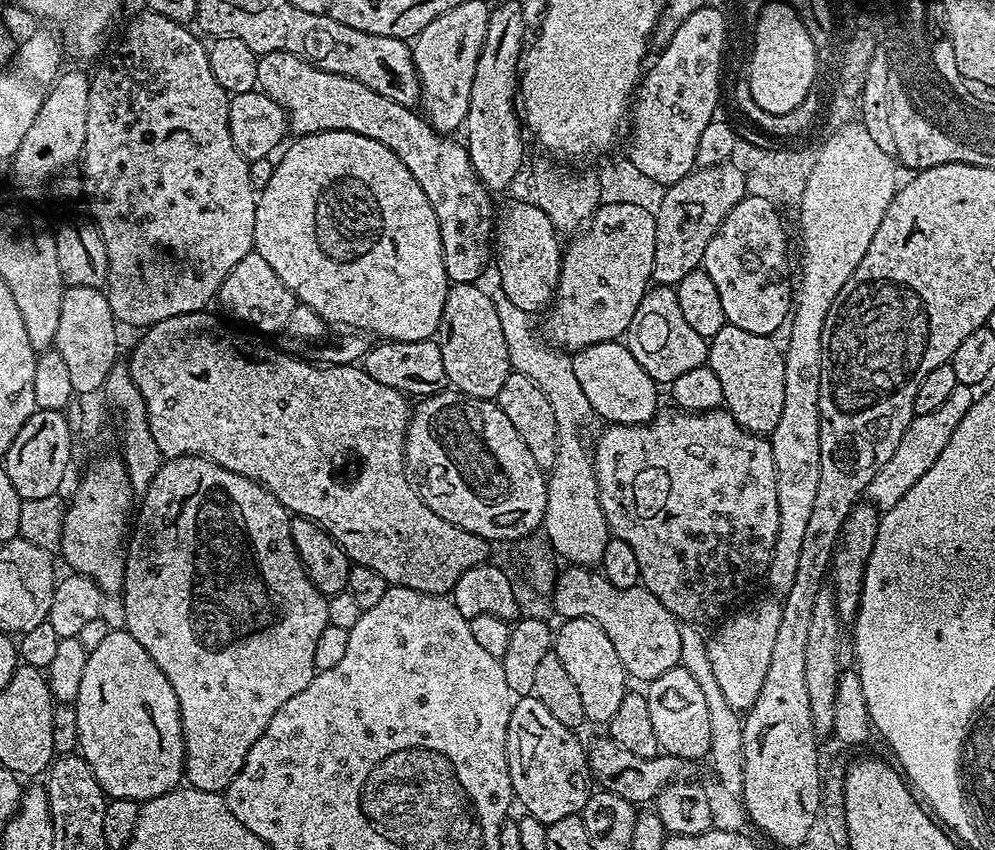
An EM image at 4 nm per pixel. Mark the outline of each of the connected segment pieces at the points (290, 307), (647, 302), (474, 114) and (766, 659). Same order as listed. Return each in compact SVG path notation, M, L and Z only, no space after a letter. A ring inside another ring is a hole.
M255 250L246 254L230 274L226 274L226 282L222 282L218 304L221 304L230 315L244 324L253 324L260 332L284 332L287 329L292 312L297 306L297 299L286 282L274 274L274 269L266 263L266 258Z
M652 286L644 293L628 327L626 345L642 369L660 386L671 386L682 374L708 363L708 340L686 326L686 318L682 318L682 309L678 307L678 294L672 286Z
M519 3L500 4L491 9L492 17L486 30L482 50L478 54L478 66L474 66L474 86L470 86L470 106L462 125L463 143L468 149L468 157L478 178L489 192L499 194L503 188L512 184L512 179L520 172L524 164L524 136L522 116L518 111L518 81L520 79L520 57L524 55L526 25L520 13Z
M779 599L756 600L741 612L733 611L719 625L721 628L713 636L707 637L710 666L714 666L714 678L726 702L730 702L730 706L738 710L752 708L758 698L758 690L762 690L766 669L770 667L774 637L778 635L778 622L782 619L780 605Z

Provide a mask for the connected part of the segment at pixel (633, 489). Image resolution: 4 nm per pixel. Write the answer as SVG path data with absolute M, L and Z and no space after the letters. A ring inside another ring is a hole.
M683 410L671 411L657 411L651 423L613 424L605 427L605 432L600 437L595 437L592 465L596 471L600 505L602 514L606 514L608 531L613 537L622 539L634 550L640 571L639 583L648 588L650 594L654 594L654 598L658 598L658 602L662 602L662 606L666 606L666 610L670 610L670 614L677 620L705 626L704 624L710 623L711 620L719 621L733 607L731 604L735 602L736 595L746 591L751 586L752 580L758 579L759 576L761 579L767 573L768 563L771 562L771 555L774 554L779 526L774 454L769 441L763 435L746 431L726 410L693 413Z

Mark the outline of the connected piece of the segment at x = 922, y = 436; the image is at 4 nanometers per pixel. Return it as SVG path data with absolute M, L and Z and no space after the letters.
M957 384L950 393L950 398L946 398L946 402L942 402L942 406L938 406L938 410L930 410L930 414L913 416L906 434L902 434L902 442L898 442L898 450L894 450L893 456L886 461L886 466L882 466L882 470L878 470L878 474L874 474L876 499L870 502L873 508L881 513L889 512L895 506L892 500L898 503L904 497L906 490L910 490L914 486L914 482L918 482L922 478L922 474L926 474L930 470L930 466L936 464L936 459L944 455L946 442L950 442L952 435L960 431L962 418L968 416L968 412L973 406L973 389L964 384Z

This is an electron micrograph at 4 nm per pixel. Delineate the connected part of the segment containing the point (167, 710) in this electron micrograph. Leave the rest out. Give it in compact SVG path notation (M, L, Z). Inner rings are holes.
M110 630L106 634L106 639L95 648L93 652L88 653L88 661L86 668L82 673L82 684L79 687L78 696L74 703L76 713L78 714L78 742L80 743L78 752L84 757L84 761L90 766L92 777L98 782L98 786L104 791L105 797L117 800L118 798L126 798L127 800L139 800L141 802L146 800L153 800L162 794L171 792L173 788L177 787L185 779L184 775L184 731L182 730L182 718L180 717L180 707L178 706L178 694L174 694L174 686L170 686L170 678L166 678L166 674L162 674L162 670L158 670L158 662L154 662L154 658L150 658L150 654L146 654L146 650L142 650L142 646L138 646L138 642L134 642L134 638L127 630Z

